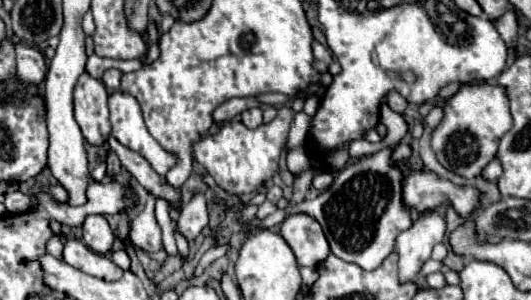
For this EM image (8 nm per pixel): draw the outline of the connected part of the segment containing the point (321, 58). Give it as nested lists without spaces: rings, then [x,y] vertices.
[[[313,43],[313,55],[315,55],[315,69],[317,71],[321,71],[321,73],[327,73],[327,67],[331,65],[331,61],[333,61],[333,57],[331,57],[331,51],[325,47],[325,45],[321,45],[321,43]]]

